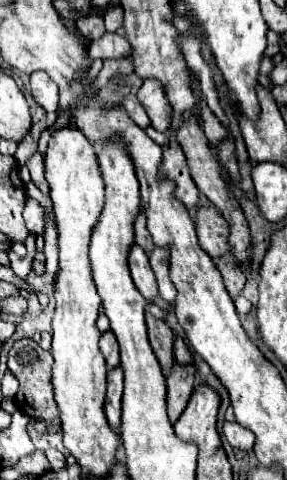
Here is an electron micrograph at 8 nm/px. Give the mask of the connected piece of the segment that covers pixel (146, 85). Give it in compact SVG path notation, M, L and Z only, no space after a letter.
M145 80L137 92L137 98L143 104L147 116L151 118L151 128L167 132L171 122L171 106L161 92L161 84L157 80Z

